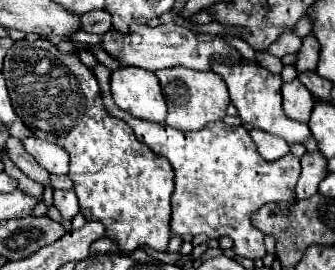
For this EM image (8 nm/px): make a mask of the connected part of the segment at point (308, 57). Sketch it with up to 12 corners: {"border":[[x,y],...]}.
{"border":[[313,33],[303,39],[297,71],[313,71],[319,63],[319,41]]}

